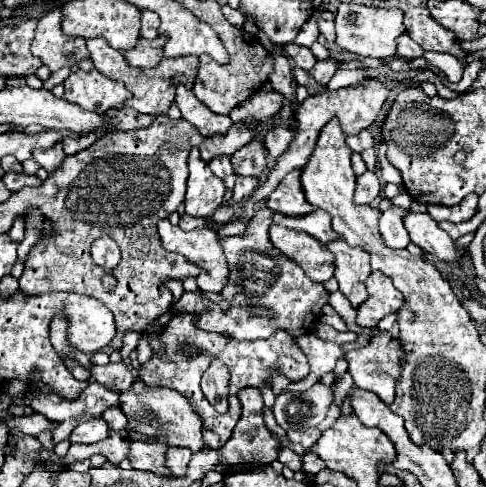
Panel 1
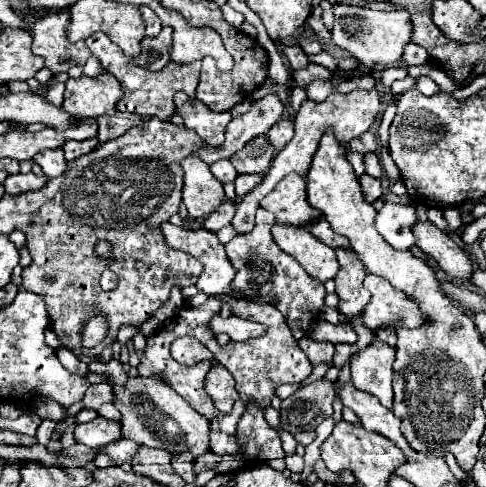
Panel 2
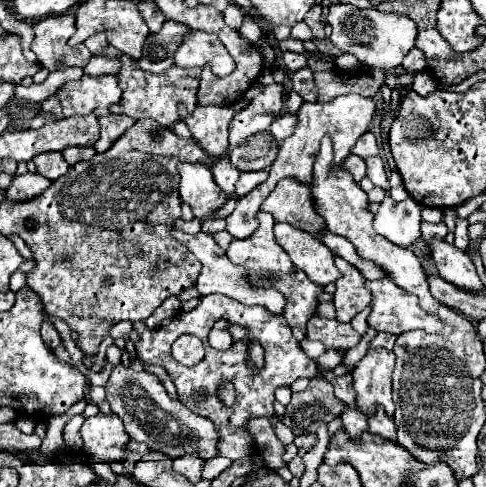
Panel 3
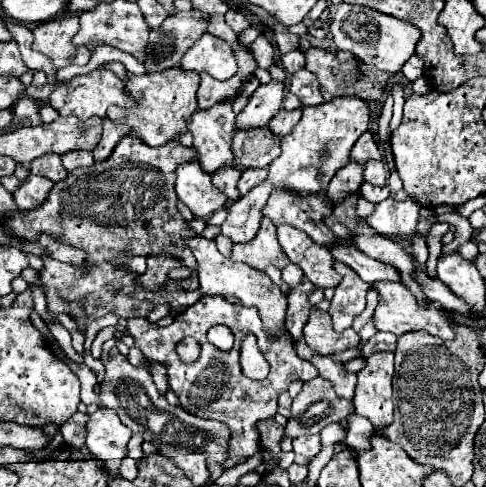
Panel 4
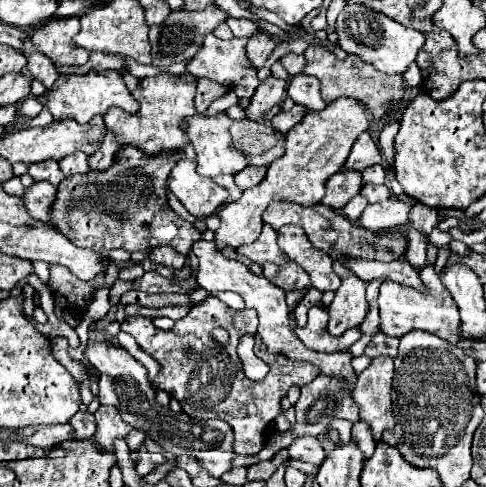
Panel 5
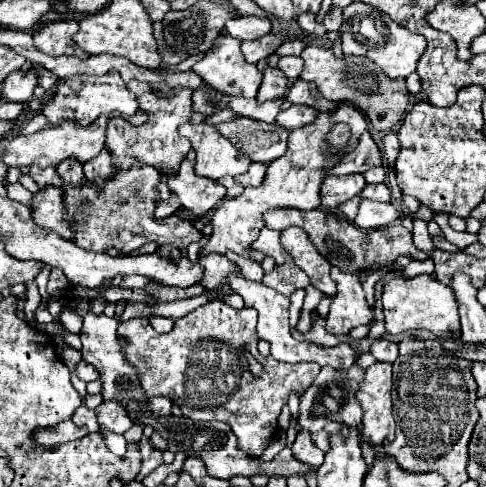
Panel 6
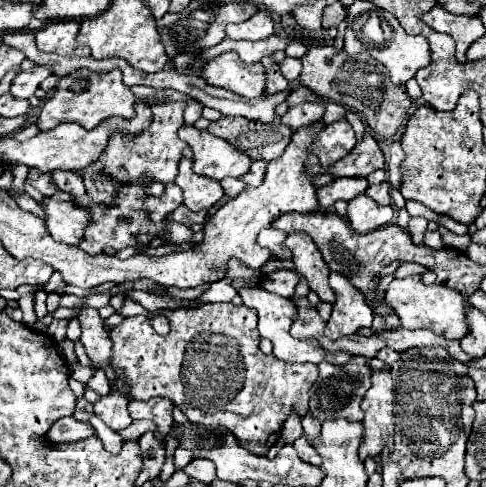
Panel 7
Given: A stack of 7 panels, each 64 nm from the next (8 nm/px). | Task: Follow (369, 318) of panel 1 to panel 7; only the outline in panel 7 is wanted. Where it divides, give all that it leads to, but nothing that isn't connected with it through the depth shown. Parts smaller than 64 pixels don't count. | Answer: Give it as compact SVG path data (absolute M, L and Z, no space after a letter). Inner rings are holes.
M408 276L404 280L392 280L386 290L386 304L398 318L398 328L426 328L434 334L442 334L444 338L460 340L468 328L464 324L464 298L460 292L440 286L440 284L424 284L420 276Z

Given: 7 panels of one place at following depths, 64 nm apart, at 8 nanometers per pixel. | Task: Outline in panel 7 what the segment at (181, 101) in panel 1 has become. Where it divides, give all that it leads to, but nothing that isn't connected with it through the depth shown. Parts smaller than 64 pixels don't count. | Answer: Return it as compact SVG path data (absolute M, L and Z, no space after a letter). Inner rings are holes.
M182 126L178 136L186 140L194 152L194 172L208 176L212 180L222 180L226 176L240 178L250 170L252 160L244 152L232 148L224 138L210 134L208 130L198 130L196 126Z

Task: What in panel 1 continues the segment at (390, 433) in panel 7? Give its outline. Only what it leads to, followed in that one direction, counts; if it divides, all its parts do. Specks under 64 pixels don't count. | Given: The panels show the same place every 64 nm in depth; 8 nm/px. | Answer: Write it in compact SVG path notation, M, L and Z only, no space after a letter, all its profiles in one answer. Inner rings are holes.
M378 332L376 336L370 338L370 342L362 348L350 350L344 356L350 364L348 372L354 378L354 386L362 388L362 390L370 390L374 394L378 394L384 404L392 404L394 394L396 394L396 382L400 380L400 368L402 368L402 360L404 360L404 350L402 350L402 342L398 338L392 338L390 332Z

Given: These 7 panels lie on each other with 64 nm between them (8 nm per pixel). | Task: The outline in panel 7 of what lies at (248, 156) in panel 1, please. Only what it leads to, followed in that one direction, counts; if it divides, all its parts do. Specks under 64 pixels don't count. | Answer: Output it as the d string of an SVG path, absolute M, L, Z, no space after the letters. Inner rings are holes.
M228 116L228 118L220 118L216 122L212 122L208 126L208 132L228 140L234 148L238 148L240 152L248 154L252 160L276 160L278 156L282 156L284 148L288 146L290 142L290 136L292 136L292 128L284 126L278 118L274 122L254 122L254 120L248 120L248 118L242 118L242 116Z

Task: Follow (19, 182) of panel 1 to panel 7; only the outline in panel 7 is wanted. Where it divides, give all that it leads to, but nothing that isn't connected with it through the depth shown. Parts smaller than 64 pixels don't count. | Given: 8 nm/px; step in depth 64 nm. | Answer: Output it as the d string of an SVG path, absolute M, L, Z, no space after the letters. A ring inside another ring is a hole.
M56 190L44 200L44 224L54 240L64 244L78 244L84 234L84 224L88 224L88 212L74 208L74 198L68 192Z

